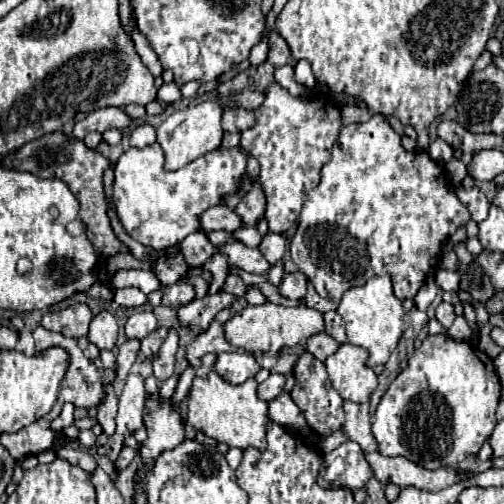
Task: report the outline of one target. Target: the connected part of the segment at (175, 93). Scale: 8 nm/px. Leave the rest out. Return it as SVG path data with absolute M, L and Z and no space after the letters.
M164 83L160 89L158 89L158 101L162 103L176 103L180 101L180 89L176 83Z

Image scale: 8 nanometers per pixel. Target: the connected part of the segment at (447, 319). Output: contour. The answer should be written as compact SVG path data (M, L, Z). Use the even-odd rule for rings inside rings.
M442 301L438 307L436 307L436 319L448 329L450 325L452 325L452 321L454 321L454 307L450 305L450 303L446 303L446 301Z

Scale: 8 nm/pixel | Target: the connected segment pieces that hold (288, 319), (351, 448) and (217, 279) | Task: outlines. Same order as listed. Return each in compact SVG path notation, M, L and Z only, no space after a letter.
M266 301L264 305L248 305L234 317L230 317L224 325L224 337L228 343L234 347L242 347L248 353L278 353L282 347L296 347L304 343L308 337L314 333L324 331L324 319L322 313L316 309L310 309L306 305L296 305L296 307L284 307L284 305L274 305Z
M346 441L338 449L326 455L324 471L318 477L322 487L348 487L358 489L368 483L372 469L364 457L364 451L358 443Z
M217 251L210 261L204 264L204 268L210 270L212 273L212 283L210 284L208 294L213 295L217 293L224 284L224 281L228 275L228 262L226 256L220 251Z

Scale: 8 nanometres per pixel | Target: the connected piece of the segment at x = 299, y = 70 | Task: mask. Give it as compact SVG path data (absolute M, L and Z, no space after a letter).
M300 59L300 61L294 65L294 79L296 79L296 83L302 83L302 85L306 85L306 87L310 87L310 89L314 89L314 85L316 85L316 79L314 79L314 75L312 75L310 63L304 61L304 59Z

